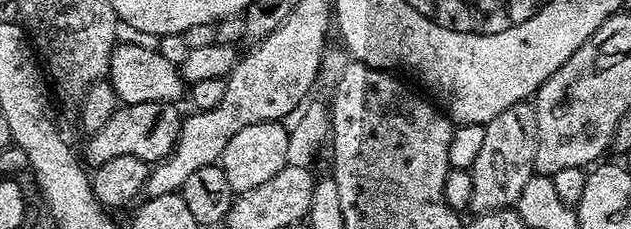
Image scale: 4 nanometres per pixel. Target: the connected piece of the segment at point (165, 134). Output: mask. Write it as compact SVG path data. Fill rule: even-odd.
M172 102L119 105L111 119L99 131L86 138L85 165L93 168L104 164L104 160L113 160L116 156L136 156L151 164L166 158L174 150L180 136L184 114L178 108Z

